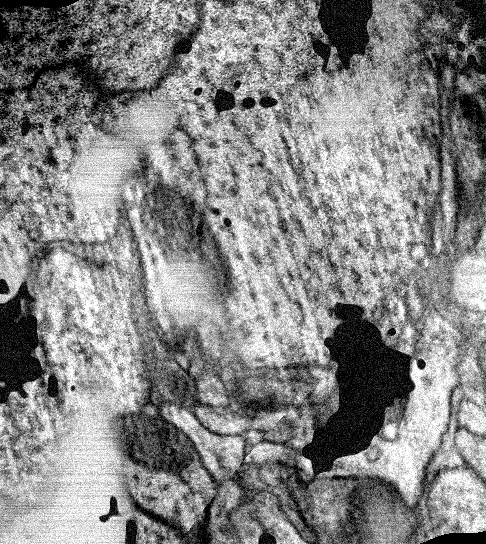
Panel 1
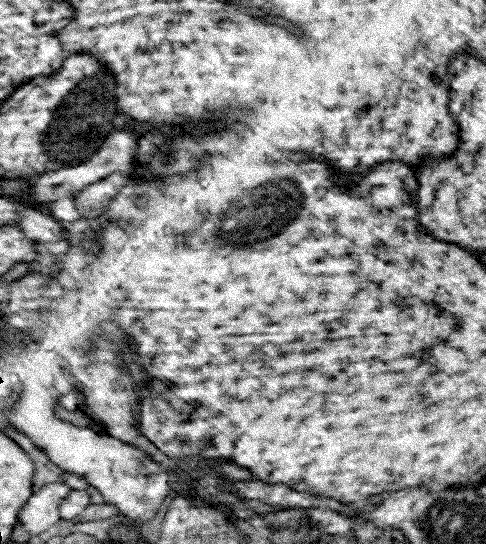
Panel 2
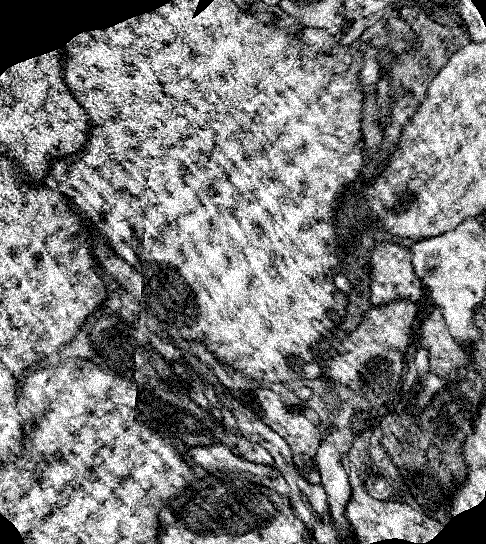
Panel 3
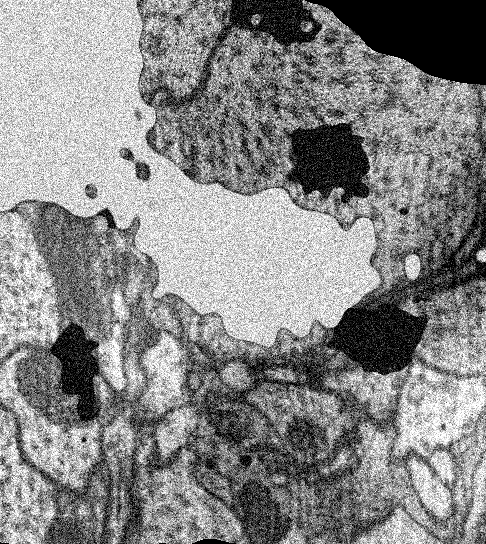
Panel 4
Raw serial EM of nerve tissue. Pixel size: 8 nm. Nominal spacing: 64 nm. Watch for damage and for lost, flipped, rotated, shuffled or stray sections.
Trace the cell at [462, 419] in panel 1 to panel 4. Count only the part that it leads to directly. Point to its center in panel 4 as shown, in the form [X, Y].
[444, 466]

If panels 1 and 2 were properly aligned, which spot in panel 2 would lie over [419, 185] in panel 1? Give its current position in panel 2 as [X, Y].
[262, 459]

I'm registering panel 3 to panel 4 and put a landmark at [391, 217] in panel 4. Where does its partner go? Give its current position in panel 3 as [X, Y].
[283, 140]

